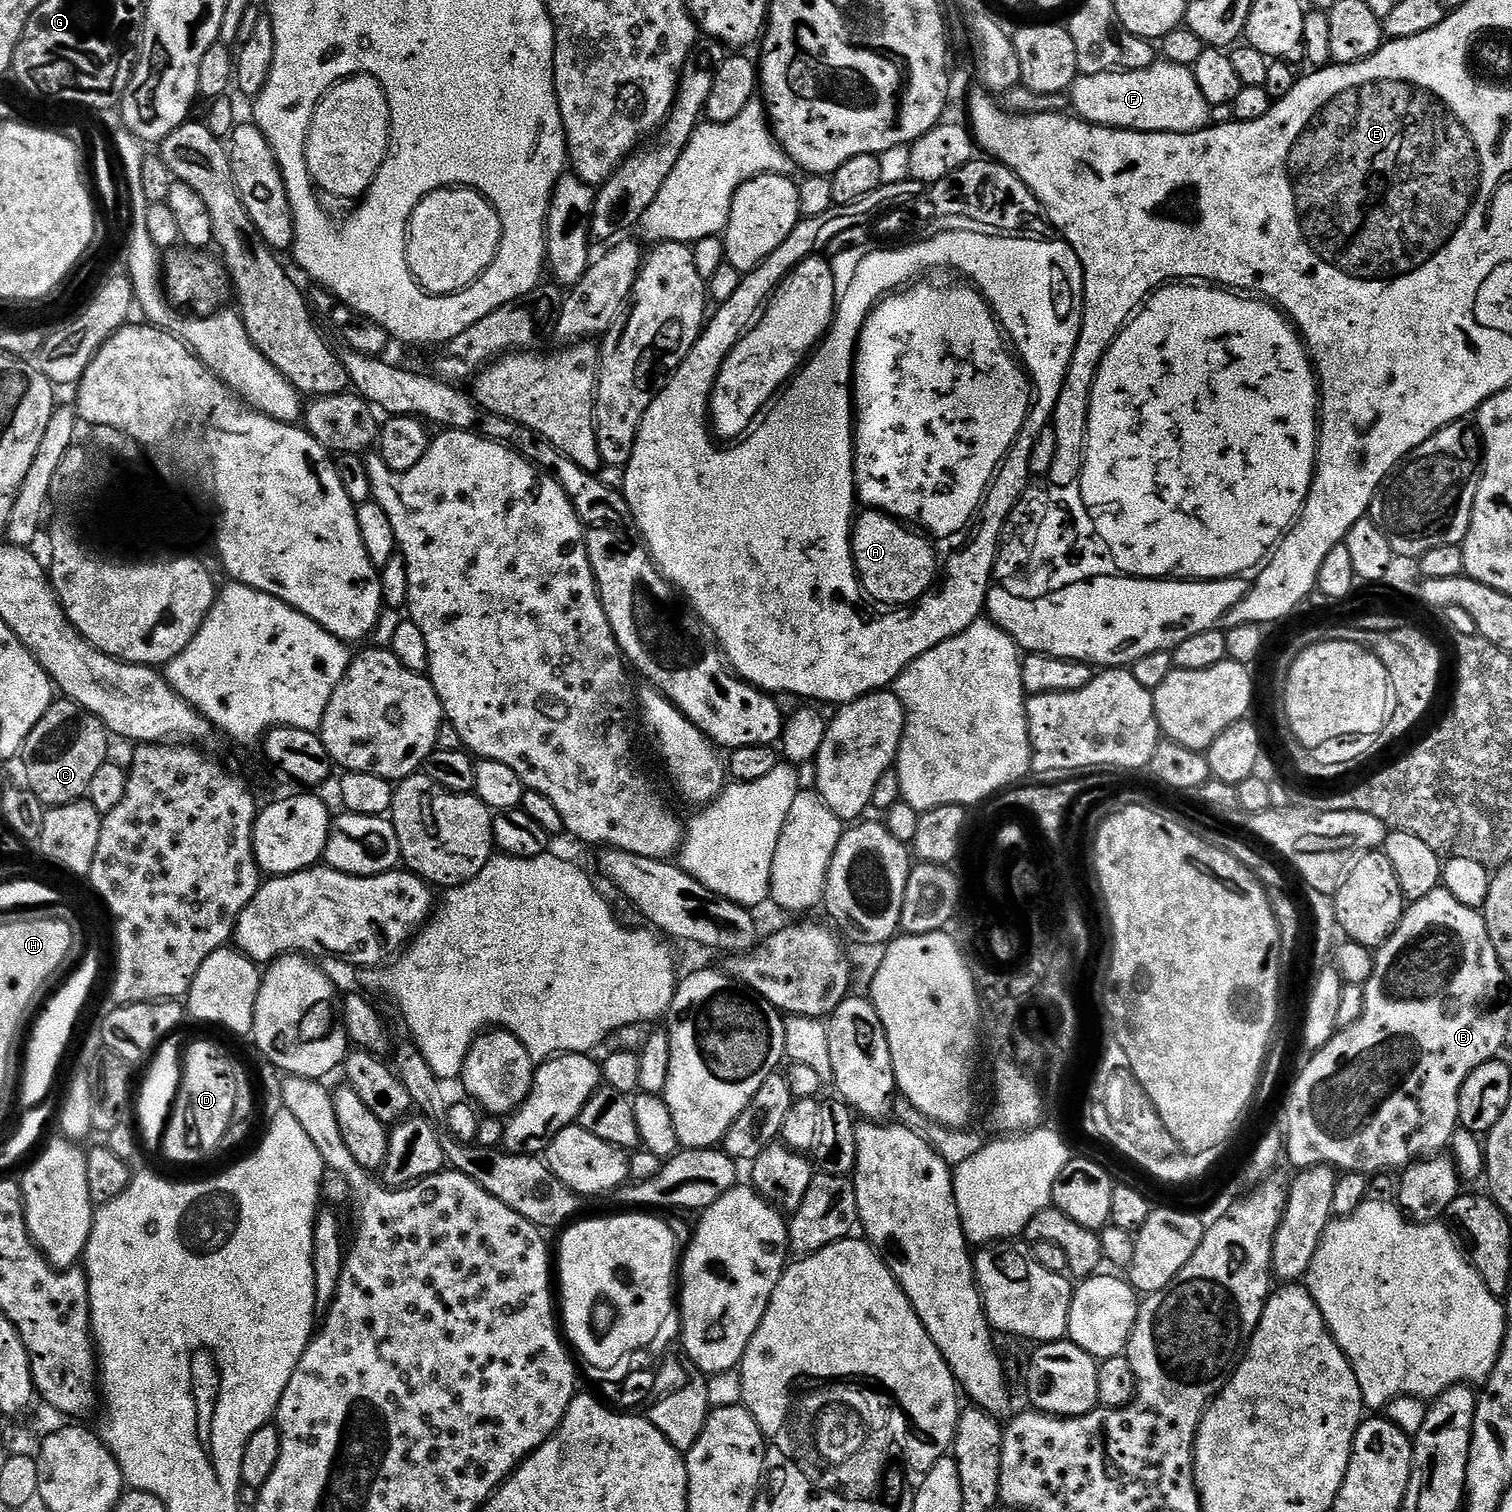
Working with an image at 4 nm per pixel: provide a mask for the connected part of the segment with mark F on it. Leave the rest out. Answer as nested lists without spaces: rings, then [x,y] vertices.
[[[1157,62],[1133,72],[1103,72],[1093,76],[1076,77],[1070,89],[1070,97],[1075,115],[1087,120],[1090,124],[1101,124],[1104,128],[1129,128],[1135,132],[1199,132],[1201,128],[1209,127],[1208,112],[1210,105],[1198,90],[1196,73],[1192,68],[1181,64]]]

